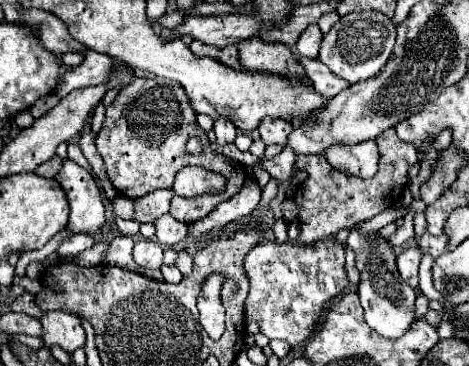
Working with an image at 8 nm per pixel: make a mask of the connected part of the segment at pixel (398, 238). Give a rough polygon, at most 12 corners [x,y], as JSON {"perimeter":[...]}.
{"perimeter":[[408,213],[404,223],[390,235],[390,245],[400,247],[414,237],[412,217]]}

